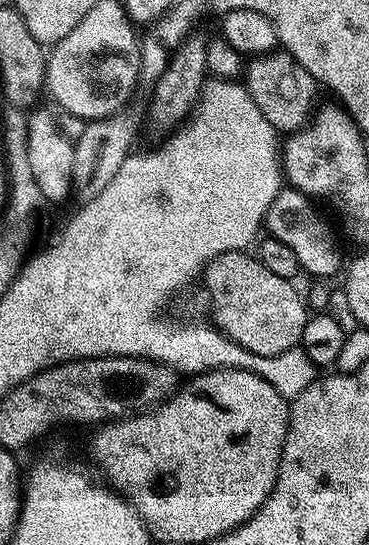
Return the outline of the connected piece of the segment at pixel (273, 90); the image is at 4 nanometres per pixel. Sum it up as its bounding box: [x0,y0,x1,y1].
[244,51,320,134]

